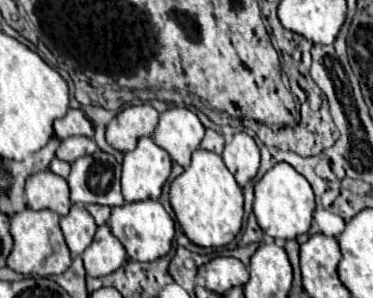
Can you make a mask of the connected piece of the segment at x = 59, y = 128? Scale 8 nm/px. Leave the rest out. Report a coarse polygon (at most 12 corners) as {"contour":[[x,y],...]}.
{"contour":[[68,110],[54,122],[60,140],[94,138],[94,126],[82,110]]}

